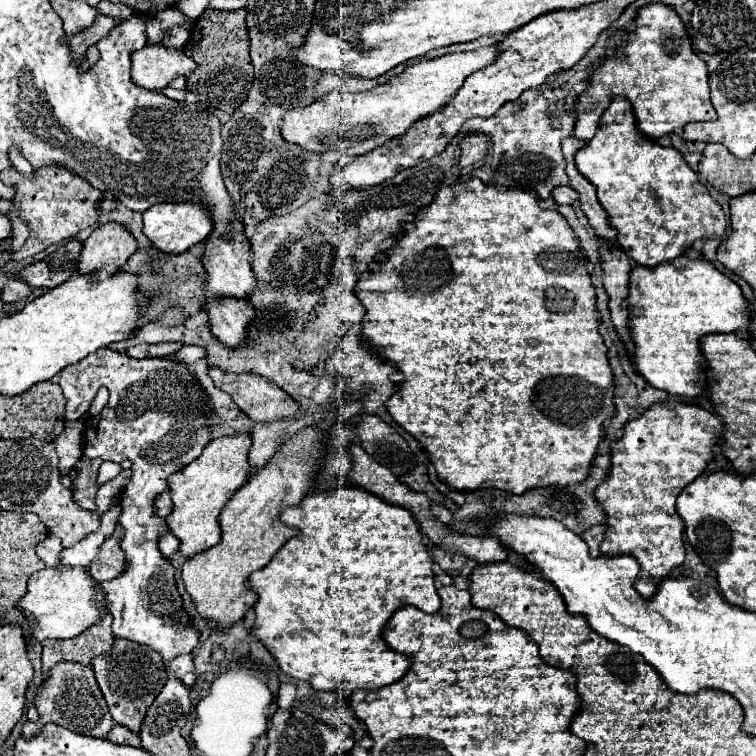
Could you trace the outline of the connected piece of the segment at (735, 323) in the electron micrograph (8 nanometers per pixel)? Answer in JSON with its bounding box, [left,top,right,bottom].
[629,255,749,397]

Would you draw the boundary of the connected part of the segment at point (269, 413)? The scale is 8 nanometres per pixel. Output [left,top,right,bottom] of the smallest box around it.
[209,367,301,423]

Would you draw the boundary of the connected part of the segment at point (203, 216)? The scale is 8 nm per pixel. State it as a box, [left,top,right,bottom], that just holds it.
[143,203,213,255]

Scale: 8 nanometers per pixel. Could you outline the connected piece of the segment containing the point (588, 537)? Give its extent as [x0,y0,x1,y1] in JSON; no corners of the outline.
[581,525,605,555]

